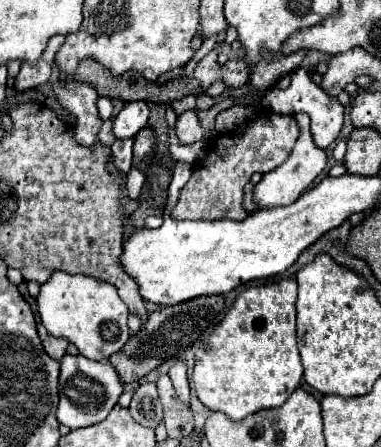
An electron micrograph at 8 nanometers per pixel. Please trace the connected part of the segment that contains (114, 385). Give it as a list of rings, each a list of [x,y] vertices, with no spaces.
[[[64,355],[60,367],[60,403],[58,421],[70,429],[90,427],[106,419],[122,393],[122,381],[108,361],[90,361],[84,355]]]

